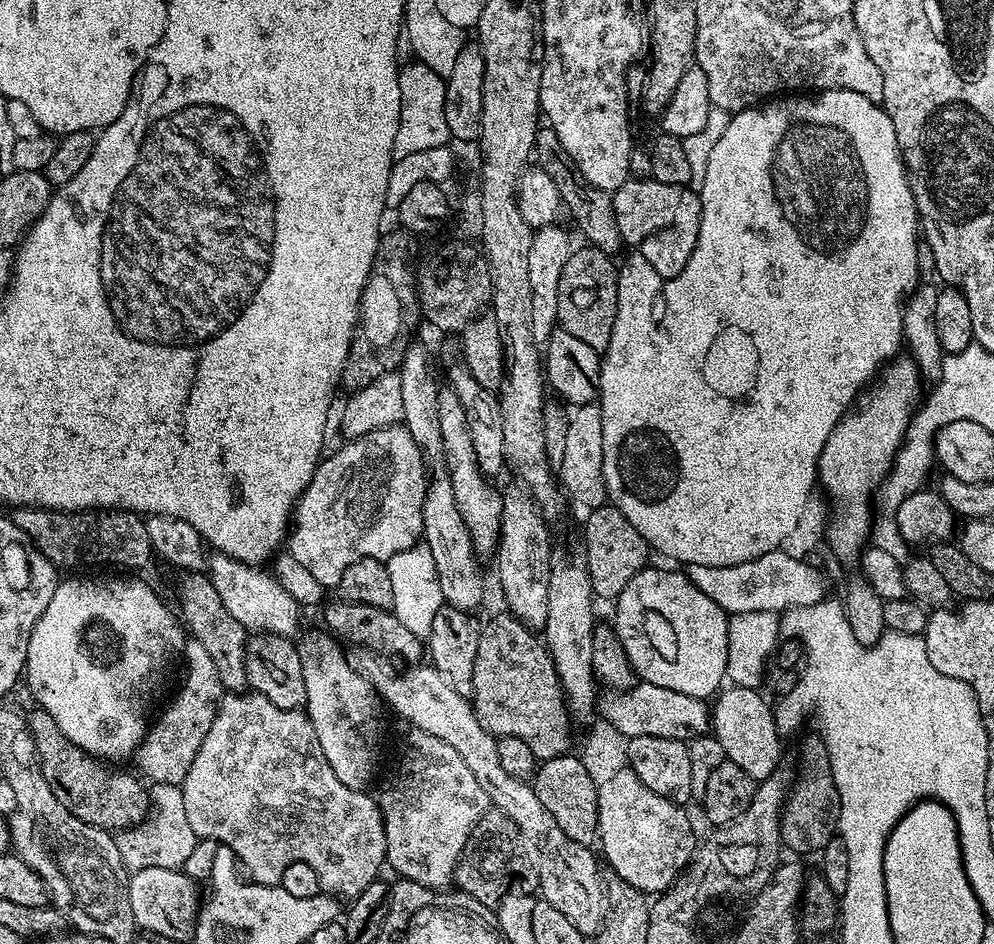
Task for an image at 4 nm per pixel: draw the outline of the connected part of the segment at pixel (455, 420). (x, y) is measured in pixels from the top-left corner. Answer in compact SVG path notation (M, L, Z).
M440 386L437 390L439 429L442 432L442 447L445 450L445 464L448 467L450 483L454 488L454 499L459 514L466 524L473 550L477 557L491 557L500 542L502 526L502 492L495 488L493 481L485 476L478 466L474 454L474 441L470 438L470 426L466 426L466 410L454 394L451 386Z

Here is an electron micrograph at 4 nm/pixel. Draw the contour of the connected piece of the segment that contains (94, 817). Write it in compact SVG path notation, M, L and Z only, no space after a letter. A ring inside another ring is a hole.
M33 707L32 713L27 713L26 721L36 747L36 757L40 760L40 769L54 790L54 798L70 810L82 822L90 826L98 826L105 832L113 834L123 832L133 824L140 824L148 817L150 811L150 792L147 787L139 784L141 781L128 772L119 772L119 767L109 766L105 761L98 760L82 751L62 730L58 730L58 722L50 718L43 708Z

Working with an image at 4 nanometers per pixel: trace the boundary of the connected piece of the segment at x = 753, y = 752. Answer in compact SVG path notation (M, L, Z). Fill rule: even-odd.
M733 685L717 695L711 709L712 734L720 741L725 759L741 766L757 782L765 780L782 762L775 711L760 694L757 689Z

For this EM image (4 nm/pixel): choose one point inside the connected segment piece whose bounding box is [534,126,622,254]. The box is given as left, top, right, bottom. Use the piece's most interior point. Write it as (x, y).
(593, 210)

